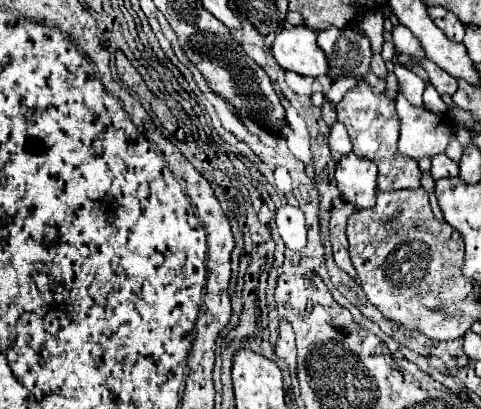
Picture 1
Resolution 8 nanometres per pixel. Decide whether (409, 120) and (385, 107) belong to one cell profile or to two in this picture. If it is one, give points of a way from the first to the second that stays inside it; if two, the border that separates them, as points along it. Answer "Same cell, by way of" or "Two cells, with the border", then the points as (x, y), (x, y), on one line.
Two cells, with the border (395, 100), (396, 110), (400, 119), (400, 133), (399, 140), (397, 141), (397, 155), (405, 159), (411, 159), (412, 162), (418, 161)

